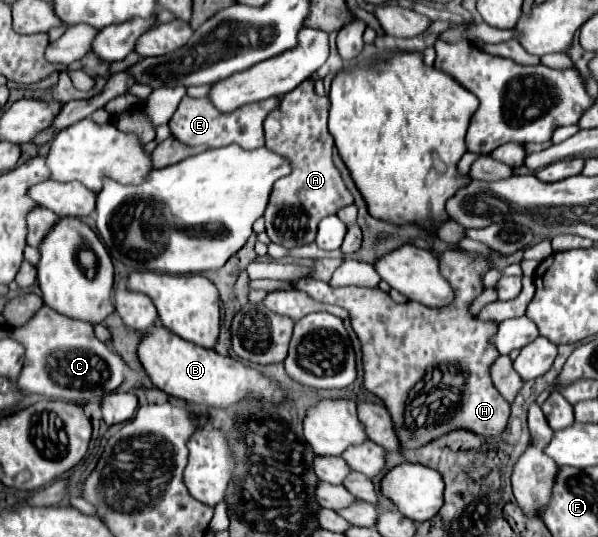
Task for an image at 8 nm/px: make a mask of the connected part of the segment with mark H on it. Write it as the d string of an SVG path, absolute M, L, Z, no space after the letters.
M448 250L440 256L440 272L452 284L456 298L454 304L446 308L426 308L418 302L398 304L390 298L388 292L376 288L362 286L342 286L334 288L328 282L316 280L312 276L292 280L290 284L298 290L308 292L312 298L322 300L326 304L342 306L350 312L352 328L358 334L364 354L364 386L372 394L376 394L392 414L398 438L404 448L418 448L450 430L468 428L482 436L498 436L506 428L506 420L510 416L510 404L502 398L502 394L494 388L488 368L500 356L494 352L490 344L490 336L496 332L496 322L482 322L468 314L468 302L474 300L482 292L480 276L492 268L486 260L470 258L466 254Z

